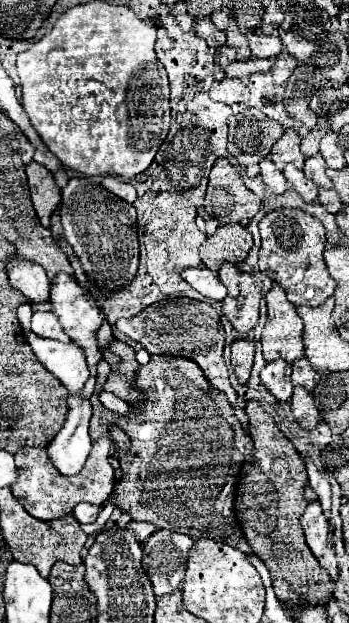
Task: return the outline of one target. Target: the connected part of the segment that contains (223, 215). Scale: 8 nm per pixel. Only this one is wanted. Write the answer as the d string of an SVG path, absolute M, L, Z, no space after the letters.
M218 157L212 171L204 197L204 209L220 225L250 221L258 209L260 199L244 187L240 173L228 163L228 159Z

